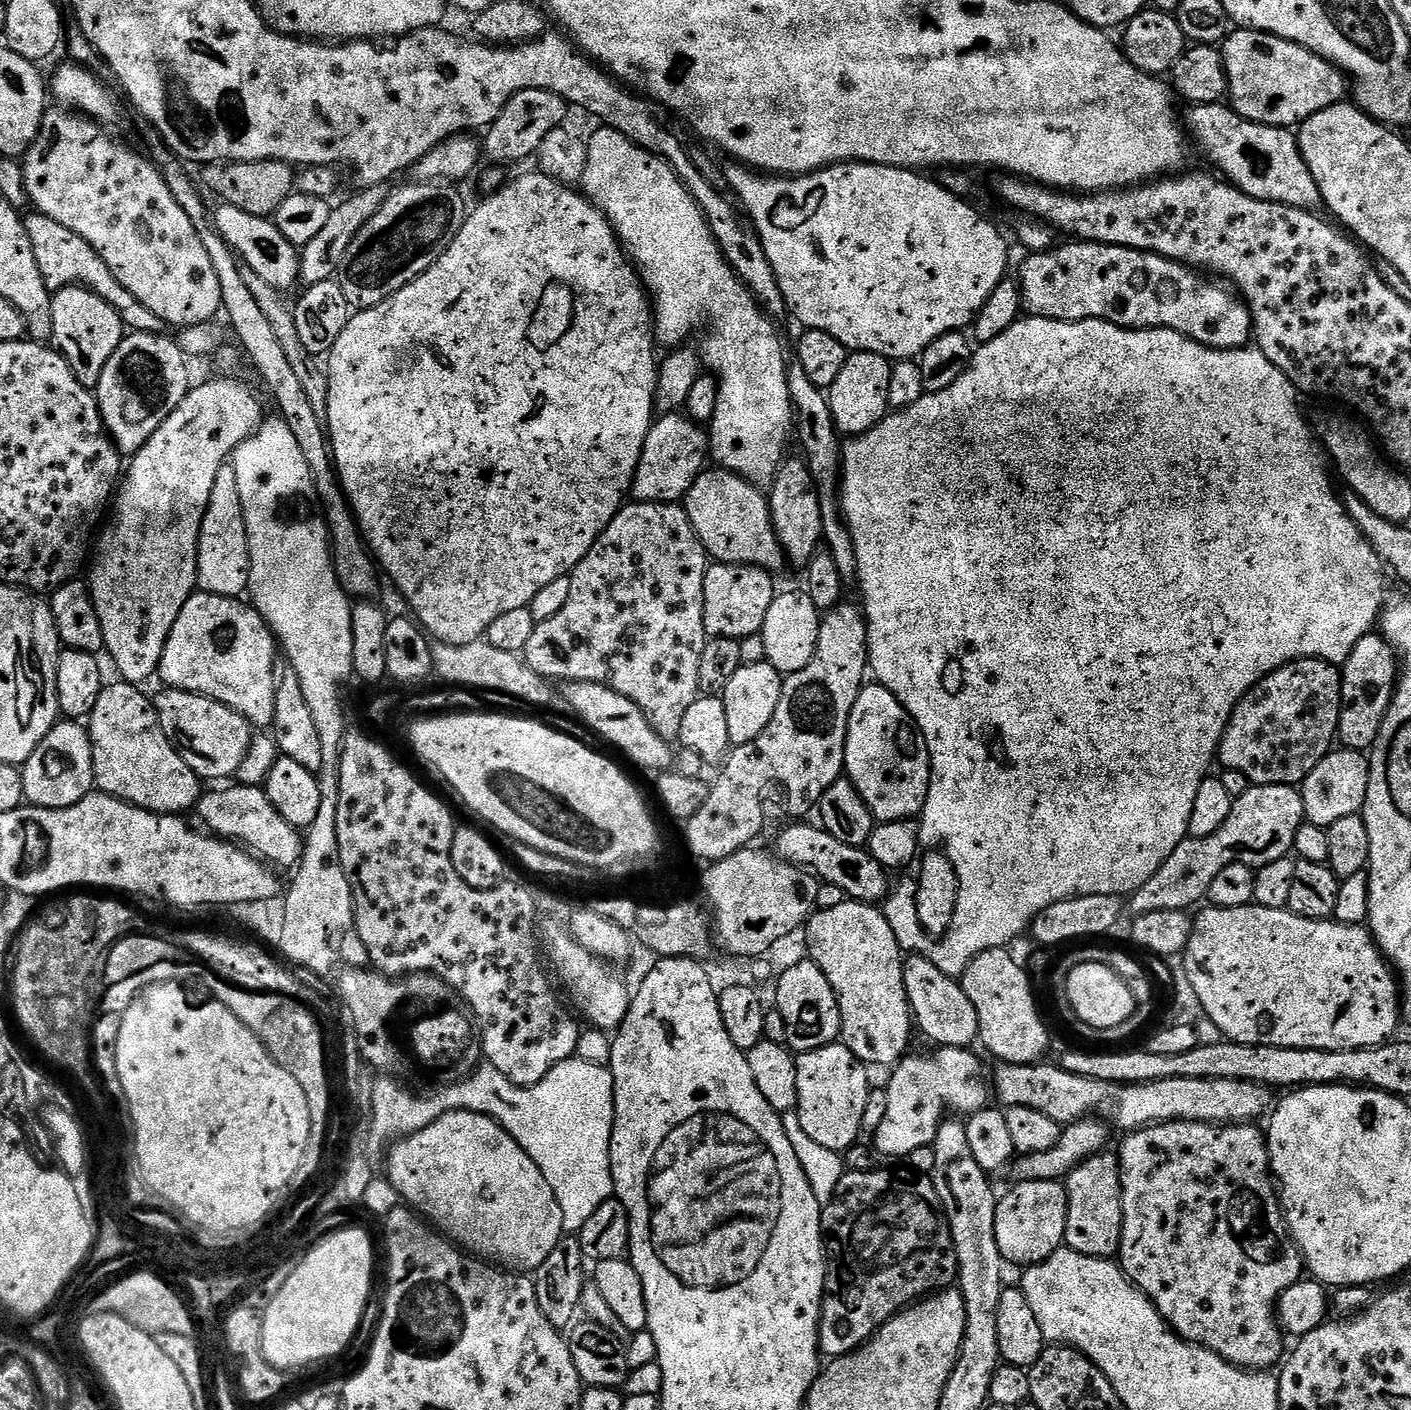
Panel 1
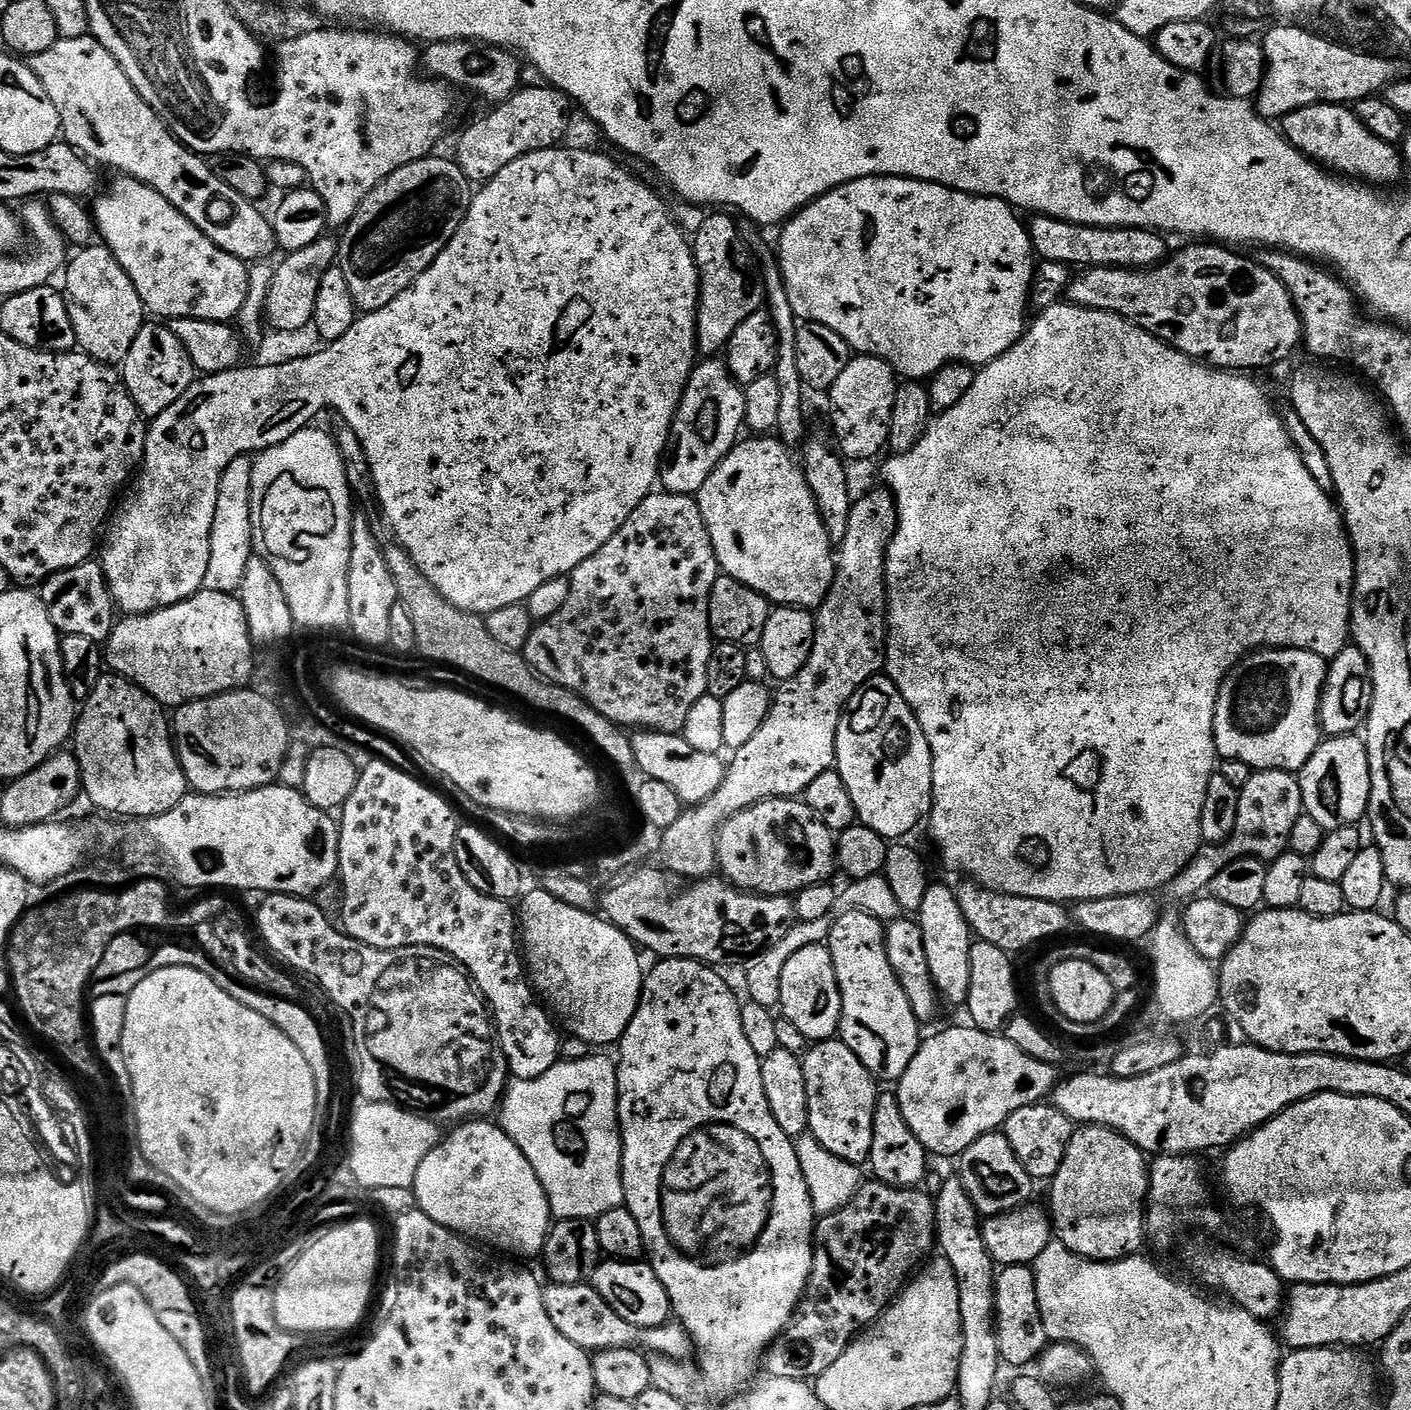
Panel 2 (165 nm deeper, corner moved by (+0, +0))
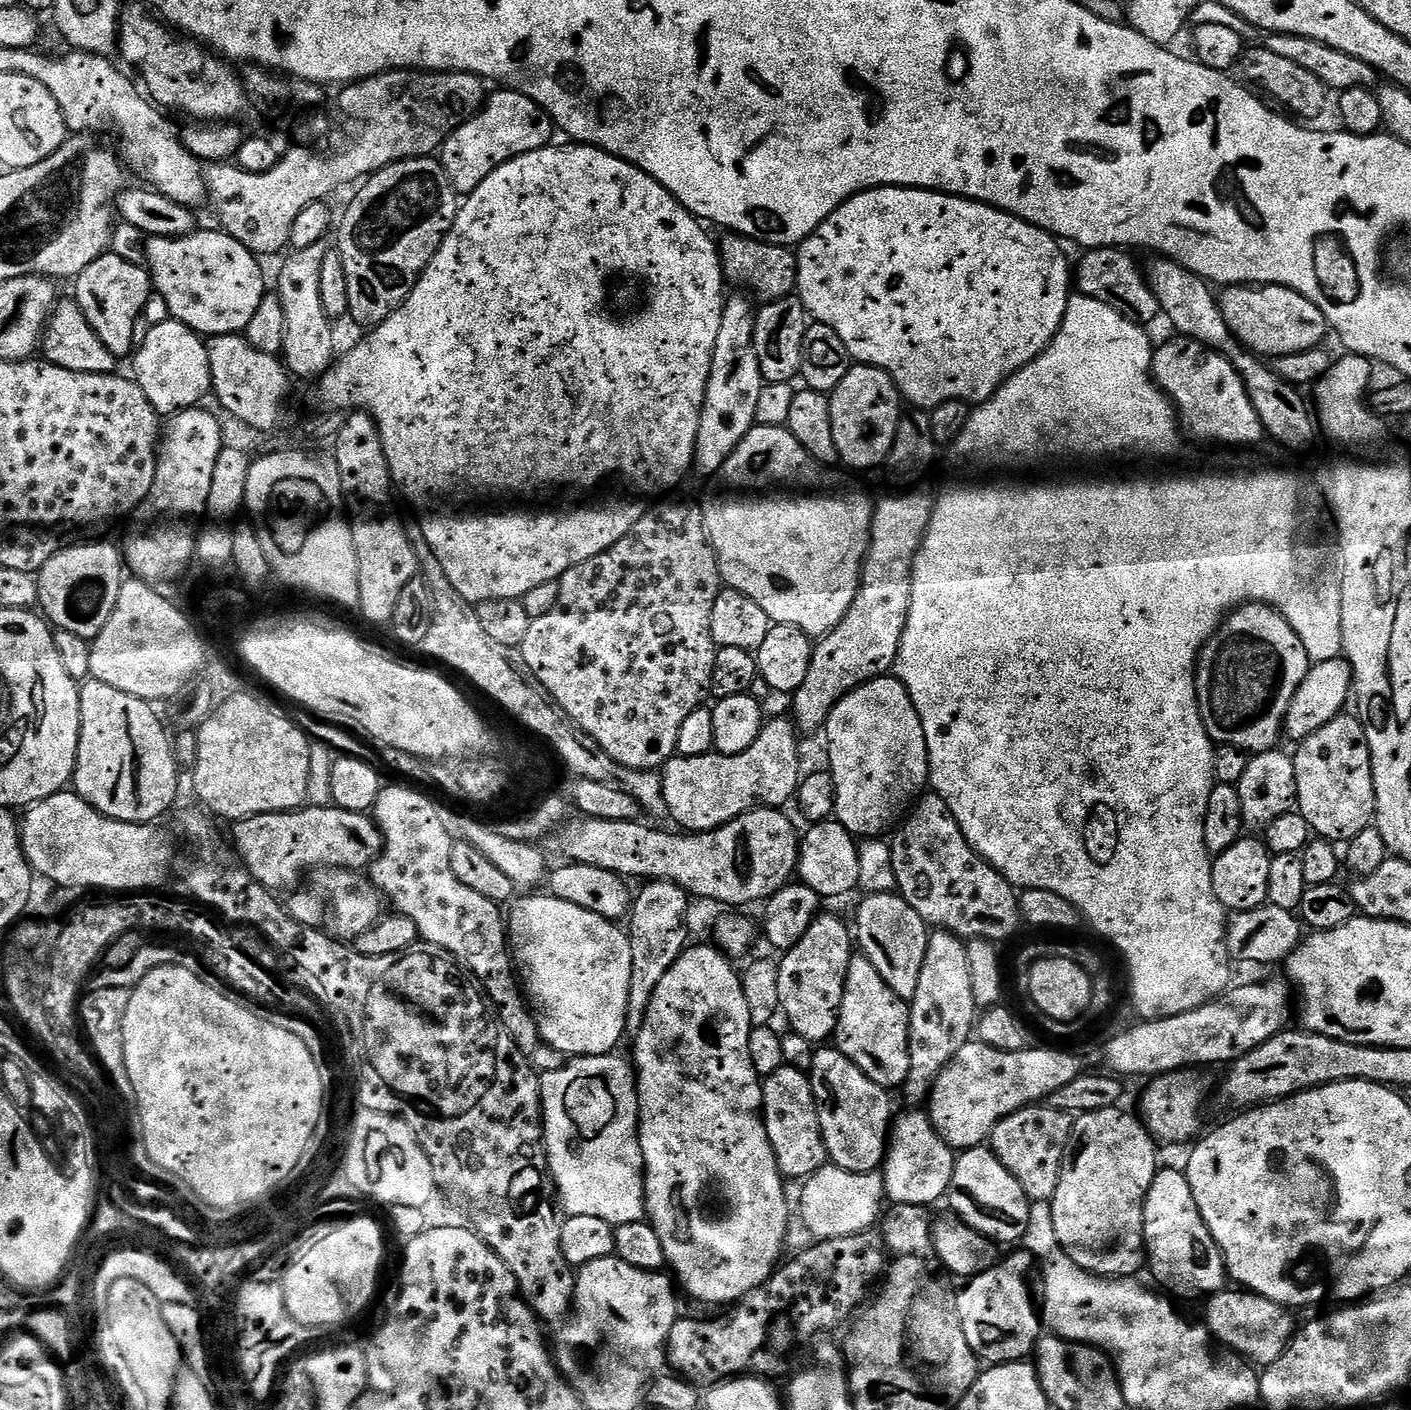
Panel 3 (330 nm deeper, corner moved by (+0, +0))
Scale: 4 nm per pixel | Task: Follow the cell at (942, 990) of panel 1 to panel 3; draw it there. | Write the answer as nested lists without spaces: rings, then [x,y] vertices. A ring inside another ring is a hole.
[[[895,891],[873,892],[863,897],[860,909],[856,912],[854,940],[859,951],[882,974],[886,986],[896,995],[897,1000],[911,1001],[918,990],[922,974],[922,962],[926,962],[926,946],[930,935],[929,925],[906,902],[904,897]]]

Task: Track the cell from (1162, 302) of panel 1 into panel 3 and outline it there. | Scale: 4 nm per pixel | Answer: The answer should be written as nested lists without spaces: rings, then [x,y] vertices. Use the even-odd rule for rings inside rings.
[[[1261,284],[1259,286],[1228,286],[1218,296],[1220,310],[1233,335],[1253,353],[1264,358],[1296,355],[1309,351],[1323,342],[1324,335],[1329,332],[1328,319],[1318,310],[1310,298],[1298,294],[1292,288],[1284,288],[1281,284]]]

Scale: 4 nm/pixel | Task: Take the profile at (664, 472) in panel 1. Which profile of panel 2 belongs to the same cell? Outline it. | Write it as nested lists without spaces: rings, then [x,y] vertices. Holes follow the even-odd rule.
[[[704,358],[697,363],[696,367],[692,369],[690,378],[688,379],[688,385],[686,390],[682,394],[682,402],[678,406],[676,411],[676,417],[672,423],[672,428],[668,431],[668,448],[664,452],[664,459],[660,462],[660,478],[658,481],[659,487],[666,492],[673,492],[679,496],[691,496],[695,497],[701,490],[702,486],[706,482],[706,478],[710,478],[710,474],[714,474],[714,470],[717,466],[726,458],[726,454],[730,454],[730,450],[741,439],[742,433],[740,433],[740,427],[745,427],[746,421],[744,414],[746,412],[746,402],[748,401],[745,389],[741,385],[737,384],[732,379],[732,375],[728,373],[728,365],[723,359],[720,358]]]

